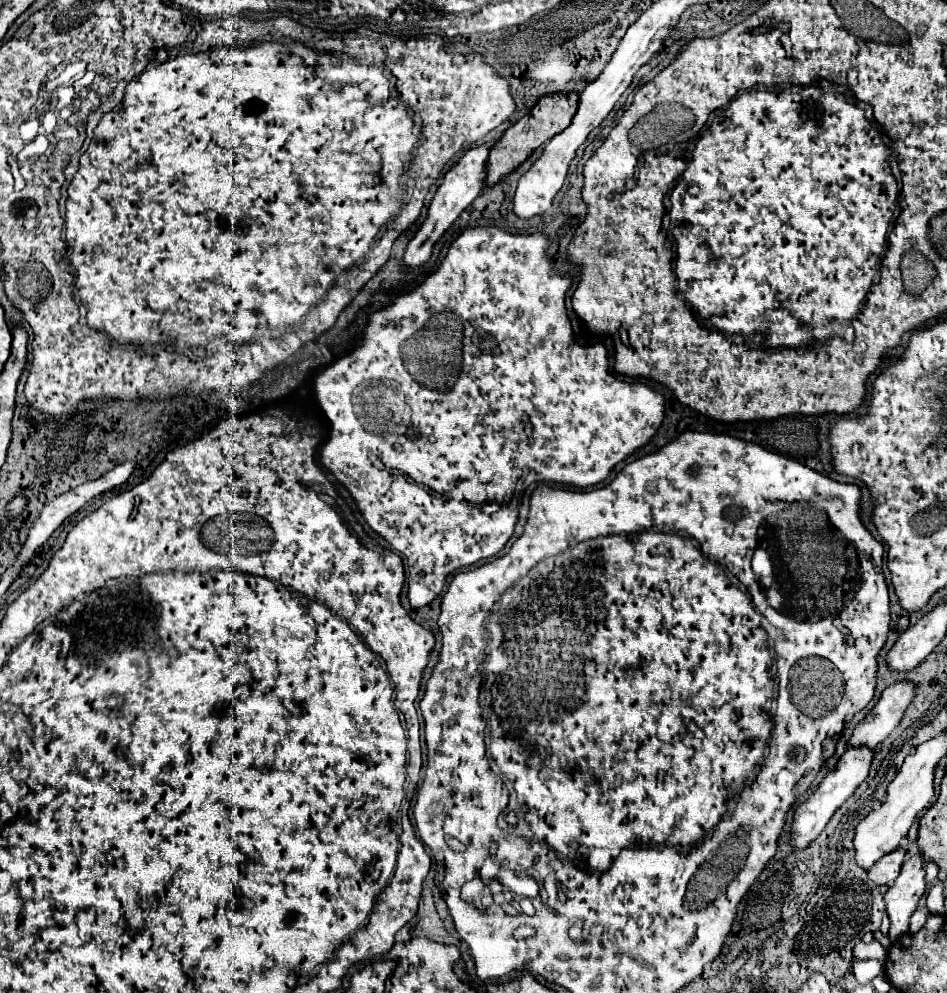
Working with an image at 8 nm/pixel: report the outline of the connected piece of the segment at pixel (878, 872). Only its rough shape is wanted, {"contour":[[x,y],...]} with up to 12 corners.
{"contour":[[902,847],[878,859],[868,877],[892,885],[908,851]]}

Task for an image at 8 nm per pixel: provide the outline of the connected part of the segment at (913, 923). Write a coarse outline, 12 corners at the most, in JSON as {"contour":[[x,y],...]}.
{"contour":[[927,893],[921,897],[916,913],[910,918],[910,933],[922,929],[930,914]]}

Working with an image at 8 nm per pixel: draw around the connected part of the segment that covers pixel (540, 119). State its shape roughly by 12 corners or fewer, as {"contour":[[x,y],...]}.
{"contour":[[548,95],[490,149],[484,187],[564,131],[576,95]]}

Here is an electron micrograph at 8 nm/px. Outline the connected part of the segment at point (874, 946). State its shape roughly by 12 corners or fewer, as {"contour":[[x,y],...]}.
{"contour":[[880,941],[856,943],[852,961],[888,959]]}

